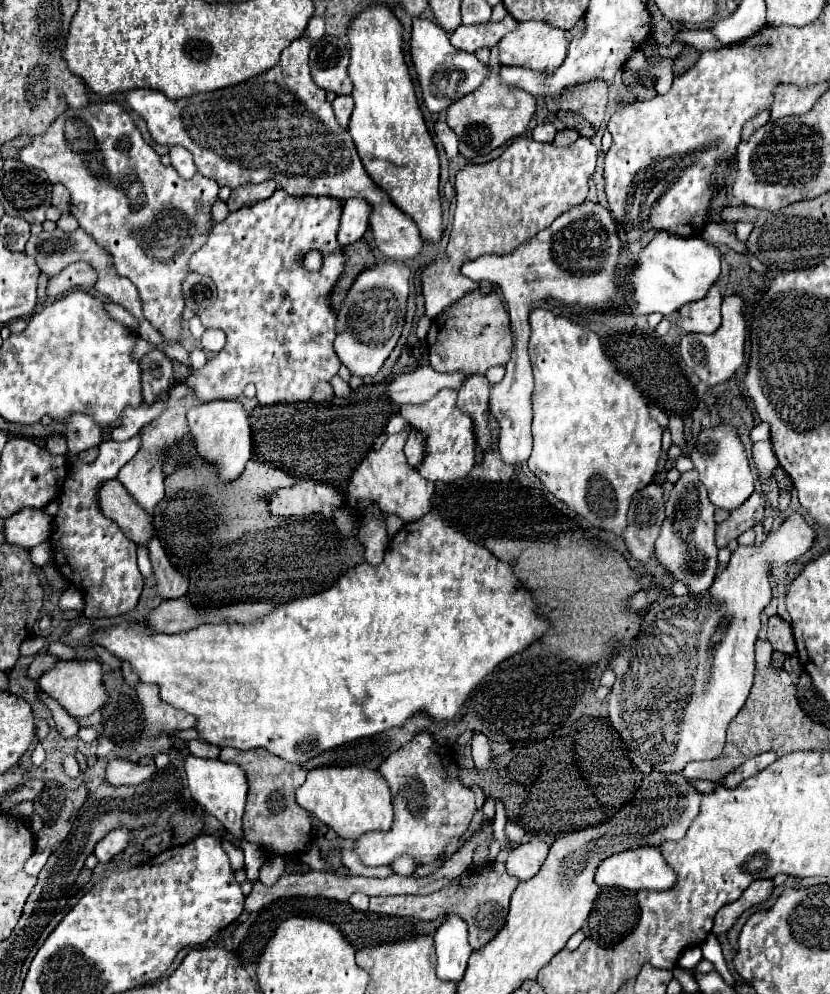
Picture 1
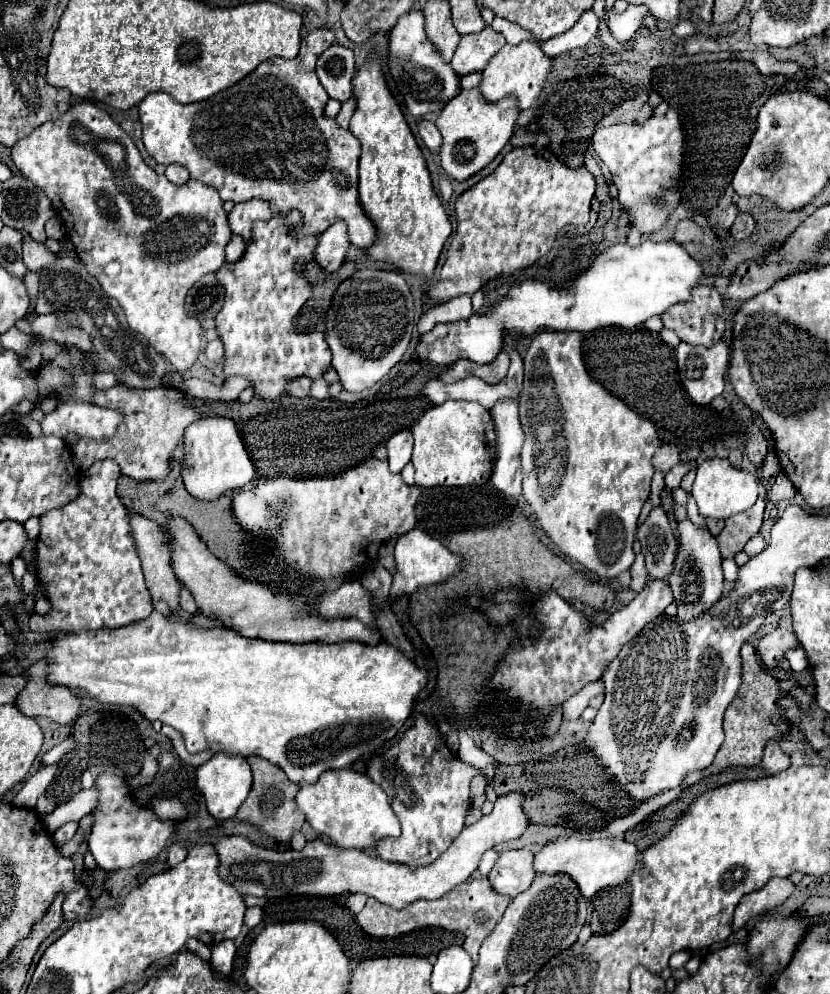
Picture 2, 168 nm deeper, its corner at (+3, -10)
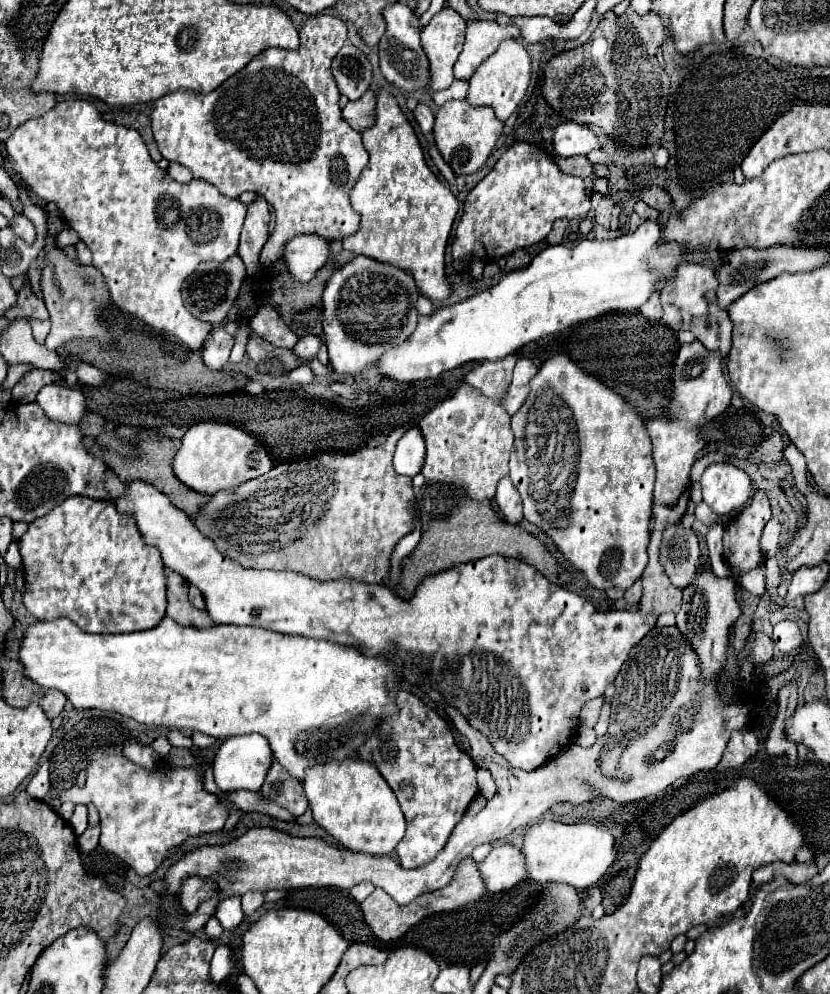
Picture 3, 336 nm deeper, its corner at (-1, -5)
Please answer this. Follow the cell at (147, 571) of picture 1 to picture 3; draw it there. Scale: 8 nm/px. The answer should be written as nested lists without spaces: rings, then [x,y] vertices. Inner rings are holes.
[[[65,617],[37,621],[25,629],[19,645],[19,661],[25,677],[39,687],[59,689],[77,711],[115,711],[139,723],[201,731],[217,739],[251,731],[261,733],[269,739],[273,757],[299,781],[304,780],[305,769],[311,765],[355,755],[357,747],[381,723],[379,719],[397,713],[393,691],[401,683],[395,663],[381,661],[381,657],[365,657],[353,651],[353,647],[279,633],[265,637],[265,629],[259,627],[181,627],[171,617],[165,617],[149,631],[119,635],[85,633]]]

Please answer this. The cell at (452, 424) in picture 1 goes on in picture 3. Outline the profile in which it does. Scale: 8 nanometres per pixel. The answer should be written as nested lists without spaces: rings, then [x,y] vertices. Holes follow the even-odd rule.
[[[463,383],[451,399],[439,403],[421,419],[419,429],[427,443],[427,457],[421,471],[425,479],[457,485],[475,501],[495,499],[499,479],[509,473],[507,463],[513,449],[511,417],[501,405]]]

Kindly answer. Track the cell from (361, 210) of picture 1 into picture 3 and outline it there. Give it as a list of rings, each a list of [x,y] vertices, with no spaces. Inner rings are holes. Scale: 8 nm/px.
[[[299,235],[285,243],[283,259],[289,275],[297,281],[309,281],[327,263],[329,243],[317,235]]]

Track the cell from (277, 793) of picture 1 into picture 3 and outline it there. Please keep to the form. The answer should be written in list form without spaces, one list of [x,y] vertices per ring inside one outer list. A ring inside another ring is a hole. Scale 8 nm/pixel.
[[[277,761],[271,765],[265,785],[259,793],[265,795],[267,799],[275,801],[277,805],[285,807],[295,817],[299,817],[307,811],[307,799],[305,799],[305,791],[303,791],[301,781],[291,777],[285,771],[285,767],[281,767]]]

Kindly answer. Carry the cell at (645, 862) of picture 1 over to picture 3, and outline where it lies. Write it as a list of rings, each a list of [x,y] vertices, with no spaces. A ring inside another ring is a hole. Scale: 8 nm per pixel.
[[[553,819],[533,823],[525,835],[521,853],[525,855],[527,875],[537,883],[567,883],[575,889],[587,889],[597,883],[605,871],[613,865],[617,849],[615,837],[607,829],[599,829],[591,823],[565,825]]]

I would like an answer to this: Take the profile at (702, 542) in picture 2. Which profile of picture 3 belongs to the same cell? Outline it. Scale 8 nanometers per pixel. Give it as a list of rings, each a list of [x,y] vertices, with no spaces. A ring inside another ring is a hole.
[[[701,569],[695,577],[693,585],[683,589],[683,605],[677,613],[677,629],[689,641],[693,651],[699,657],[703,669],[703,681],[717,681],[727,663],[727,649],[729,649],[729,629],[739,619],[741,607],[735,601],[735,583],[727,577],[721,579],[713,575],[709,569]]]

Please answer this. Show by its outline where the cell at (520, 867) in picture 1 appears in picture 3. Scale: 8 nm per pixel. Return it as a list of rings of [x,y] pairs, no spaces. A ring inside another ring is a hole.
[[[513,845],[493,847],[491,853],[481,863],[477,863],[477,867],[489,893],[511,889],[527,877],[525,859]]]

